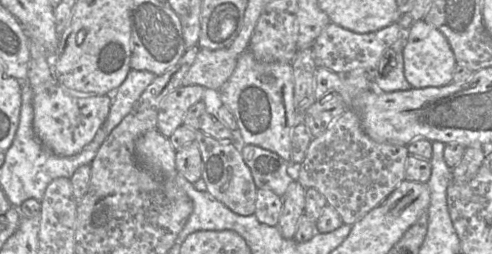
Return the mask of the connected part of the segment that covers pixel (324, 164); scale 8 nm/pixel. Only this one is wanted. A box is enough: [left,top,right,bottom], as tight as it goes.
[293,109,407,226]

